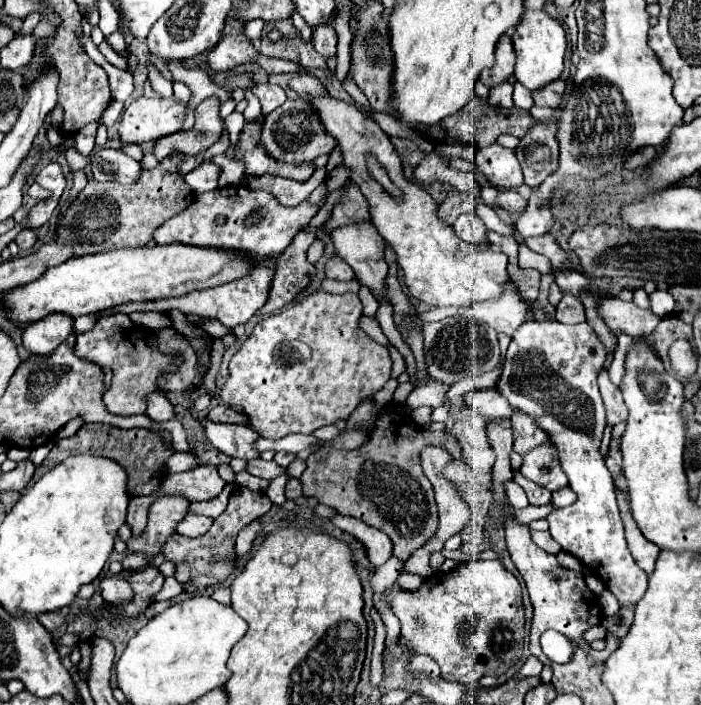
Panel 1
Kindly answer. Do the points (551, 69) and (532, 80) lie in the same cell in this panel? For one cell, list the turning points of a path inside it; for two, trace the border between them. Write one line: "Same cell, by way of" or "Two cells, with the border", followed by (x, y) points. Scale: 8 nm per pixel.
Same cell, by way of (541, 77)

